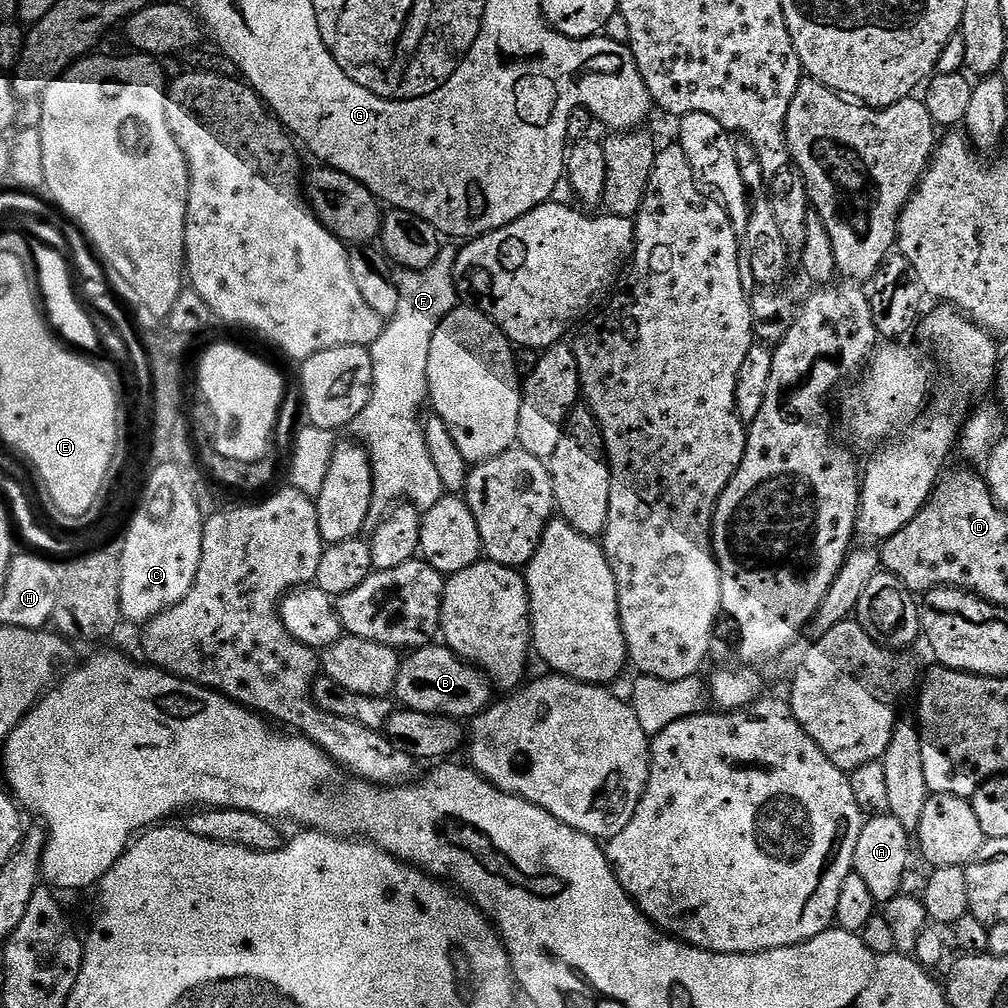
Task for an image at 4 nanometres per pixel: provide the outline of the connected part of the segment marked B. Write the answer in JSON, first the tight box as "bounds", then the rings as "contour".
{"bounds":[394,646,493,718],"contour":[[[425,646],[415,649],[408,661],[401,663],[396,669],[394,696],[401,700],[405,709],[414,712],[425,712],[431,716],[447,716],[449,718],[475,718],[489,707],[493,699],[493,685],[479,668],[466,660],[461,660],[447,646]]]}

